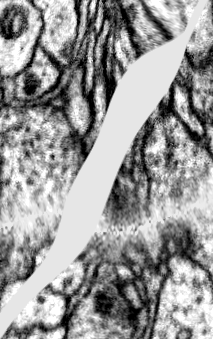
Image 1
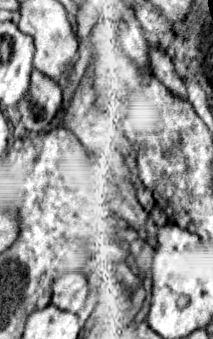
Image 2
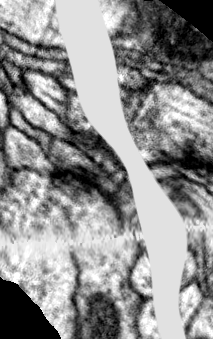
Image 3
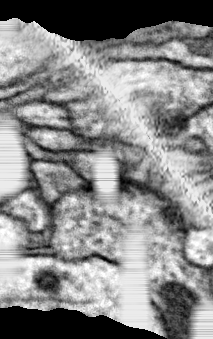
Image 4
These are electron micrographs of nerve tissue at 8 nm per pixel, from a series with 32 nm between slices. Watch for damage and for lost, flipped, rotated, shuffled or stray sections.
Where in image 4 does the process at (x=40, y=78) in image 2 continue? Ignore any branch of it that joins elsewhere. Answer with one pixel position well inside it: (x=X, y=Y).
(x=27, y=206)

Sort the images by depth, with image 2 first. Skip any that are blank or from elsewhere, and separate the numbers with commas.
2, 1, 4, 3

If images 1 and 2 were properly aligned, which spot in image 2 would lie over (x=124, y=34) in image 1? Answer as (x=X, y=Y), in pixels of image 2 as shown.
(x=133, y=33)

